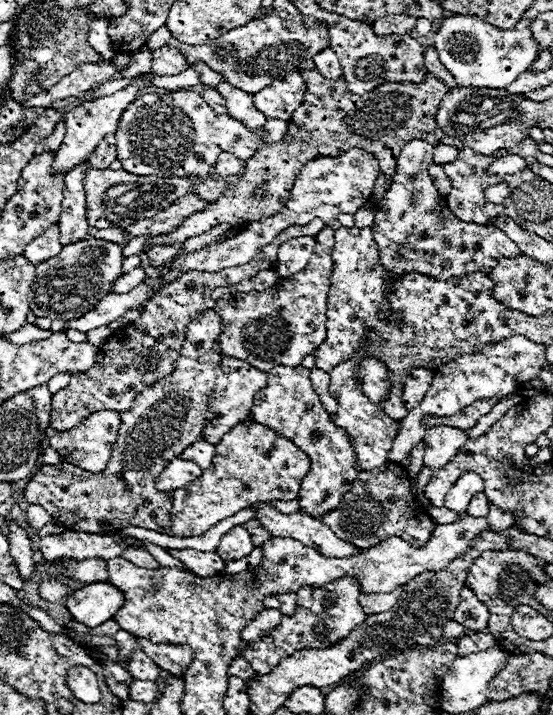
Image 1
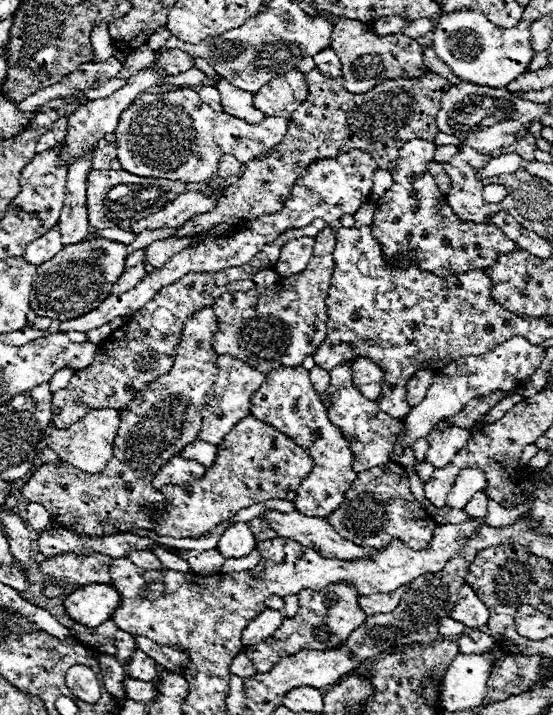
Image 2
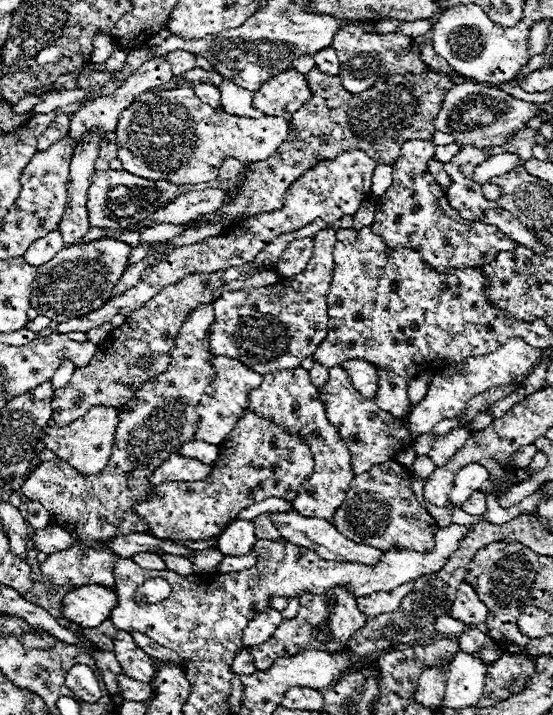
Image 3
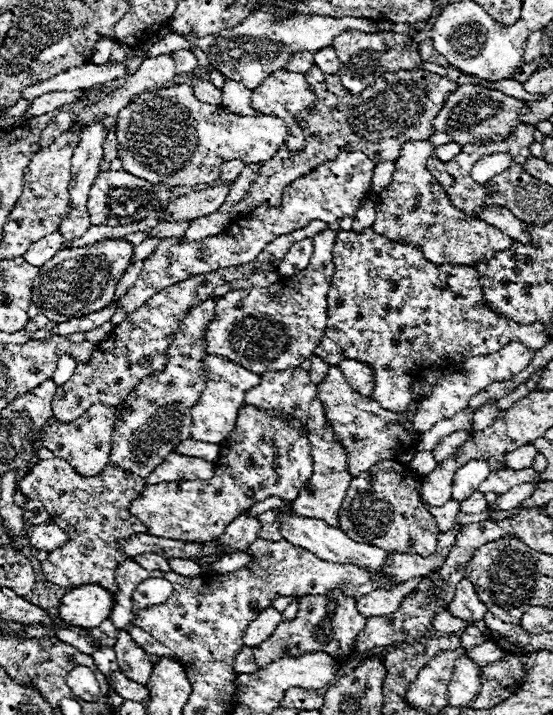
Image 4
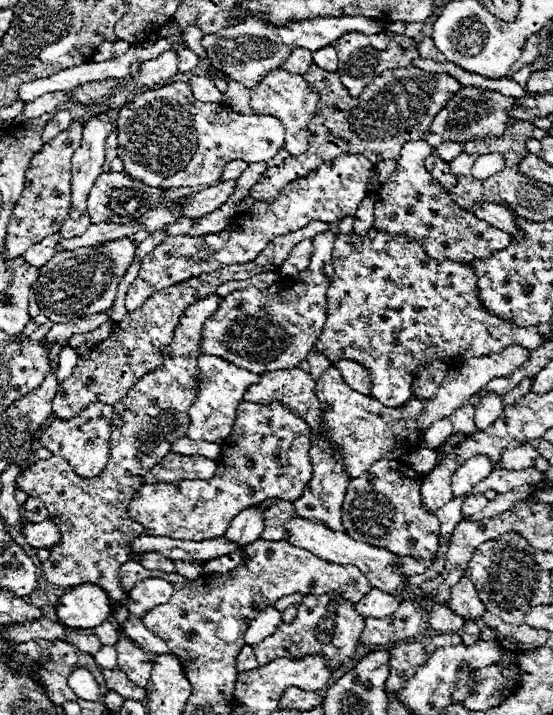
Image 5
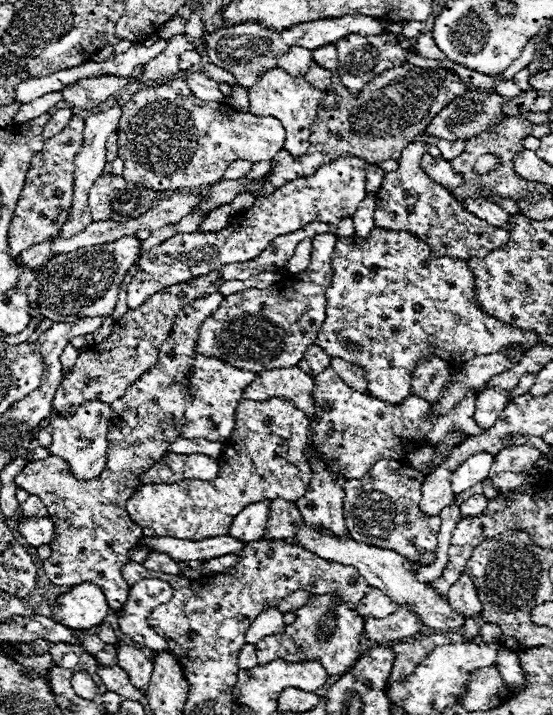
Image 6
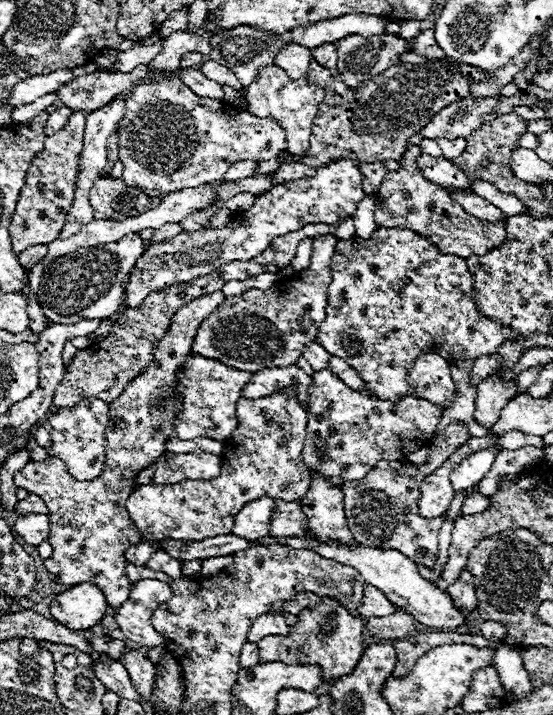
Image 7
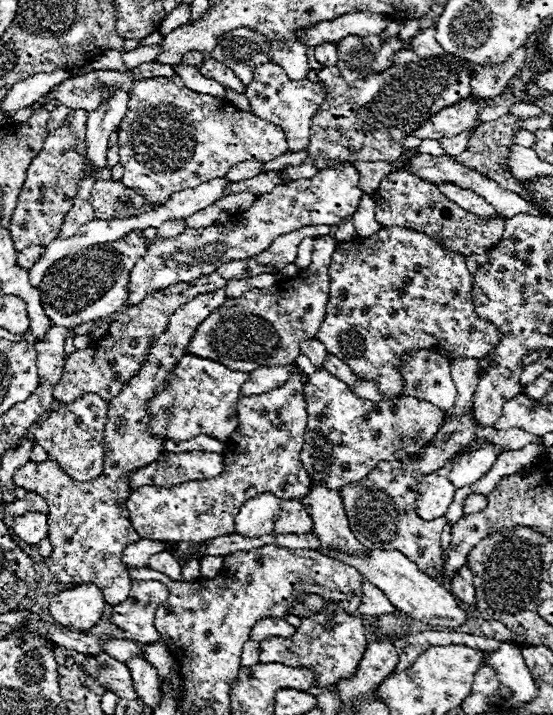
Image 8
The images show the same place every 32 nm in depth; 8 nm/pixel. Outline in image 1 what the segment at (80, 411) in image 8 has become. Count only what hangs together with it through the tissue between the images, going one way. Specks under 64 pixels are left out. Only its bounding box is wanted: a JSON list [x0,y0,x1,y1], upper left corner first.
[48,410,120,472]

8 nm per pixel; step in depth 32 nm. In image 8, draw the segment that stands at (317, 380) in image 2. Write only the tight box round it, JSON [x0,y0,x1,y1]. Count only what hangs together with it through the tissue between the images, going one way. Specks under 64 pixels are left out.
[302,338,328,368]

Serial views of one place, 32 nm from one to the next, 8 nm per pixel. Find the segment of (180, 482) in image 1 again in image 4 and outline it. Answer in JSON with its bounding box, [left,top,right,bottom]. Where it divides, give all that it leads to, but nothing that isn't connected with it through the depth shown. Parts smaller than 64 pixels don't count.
[146,452,214,484]

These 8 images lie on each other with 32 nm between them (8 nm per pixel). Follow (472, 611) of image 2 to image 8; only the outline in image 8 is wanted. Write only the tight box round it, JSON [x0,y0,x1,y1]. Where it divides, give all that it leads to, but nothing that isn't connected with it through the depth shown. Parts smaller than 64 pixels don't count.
[452,564,476,604]

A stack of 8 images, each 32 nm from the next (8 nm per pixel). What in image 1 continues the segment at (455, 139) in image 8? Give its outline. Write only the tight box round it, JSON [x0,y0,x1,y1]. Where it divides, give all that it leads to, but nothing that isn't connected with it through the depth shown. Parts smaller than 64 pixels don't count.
[434,144,458,164]

